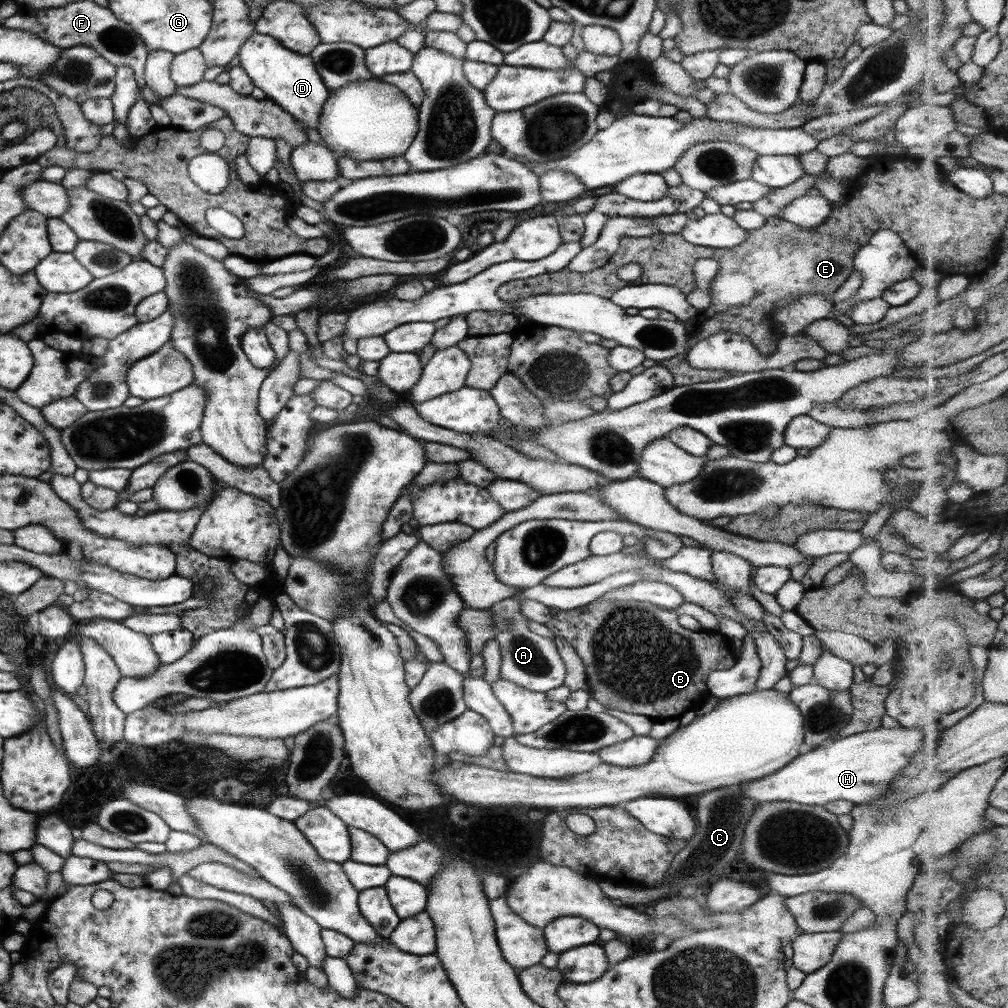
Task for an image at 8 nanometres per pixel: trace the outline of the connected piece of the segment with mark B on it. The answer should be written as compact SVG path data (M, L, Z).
M596 599L574 610L550 607L550 616L550 621L545 625L556 634L556 637L570 643L584 663L591 698L605 707L627 714L642 714L652 718L678 716L690 710L692 704L698 704L708 696L706 684L710 673L732 668L738 659L731 654L730 642L724 635L706 630L692 632L680 626L676 611L660 608L650 602L634 599Z

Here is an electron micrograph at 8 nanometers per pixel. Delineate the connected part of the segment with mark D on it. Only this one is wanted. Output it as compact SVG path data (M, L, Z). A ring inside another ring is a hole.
M254 30L240 47L238 56L239 65L250 76L254 86L265 92L266 98L292 115L299 124L318 130L320 113L330 95L330 89L326 88L310 55L301 55L288 50L276 38Z

